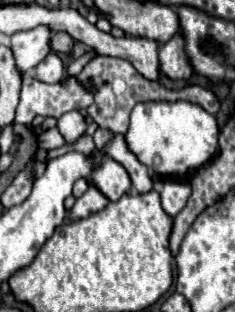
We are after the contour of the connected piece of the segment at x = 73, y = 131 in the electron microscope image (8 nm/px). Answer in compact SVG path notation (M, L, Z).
M70 111L58 119L58 129L64 135L66 143L74 143L80 137L80 113Z

